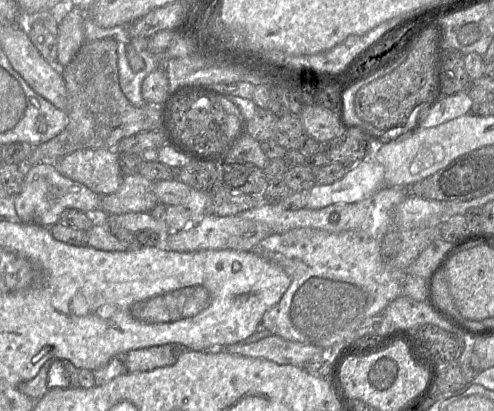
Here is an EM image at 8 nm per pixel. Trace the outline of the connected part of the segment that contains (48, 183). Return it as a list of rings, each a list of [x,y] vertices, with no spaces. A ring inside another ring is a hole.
[[[39,163],[25,168],[24,186],[14,201],[20,222],[50,228],[59,223],[66,209],[77,209],[95,216],[100,211],[101,197],[84,184],[60,174],[54,163]]]

